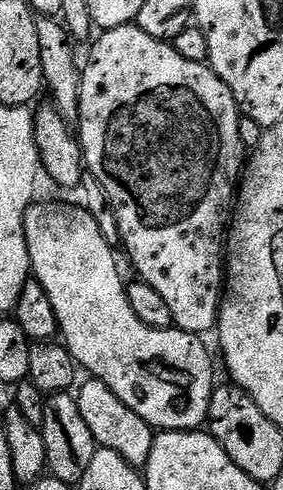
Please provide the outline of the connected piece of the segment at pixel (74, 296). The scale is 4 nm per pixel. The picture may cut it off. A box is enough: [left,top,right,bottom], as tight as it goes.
[24,203,214,432]

